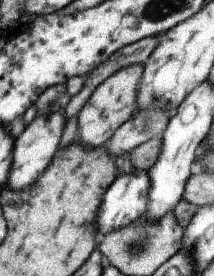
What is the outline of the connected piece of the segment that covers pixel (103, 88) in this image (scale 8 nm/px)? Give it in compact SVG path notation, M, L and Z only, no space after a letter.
M130 64L117 69L101 81L79 109L77 119L78 142L83 148L94 148L106 143L112 134L136 110L137 93L143 64Z

